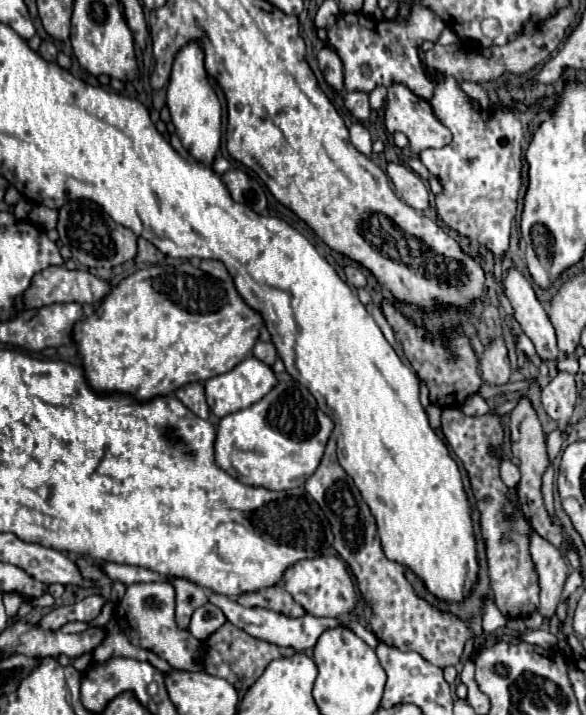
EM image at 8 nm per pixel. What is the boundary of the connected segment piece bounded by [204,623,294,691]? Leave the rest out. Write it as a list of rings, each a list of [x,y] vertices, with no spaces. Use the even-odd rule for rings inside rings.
[[[224,623],[210,639],[206,639],[204,647],[206,647],[206,657],[204,657],[206,673],[226,679],[238,691],[246,691],[262,675],[262,671],[266,669],[266,665],[270,661],[280,659],[280,657],[292,657],[294,655],[292,649],[282,649],[282,647],[270,645],[266,641],[258,641],[256,637],[250,637],[248,633],[240,631],[232,623]]]

